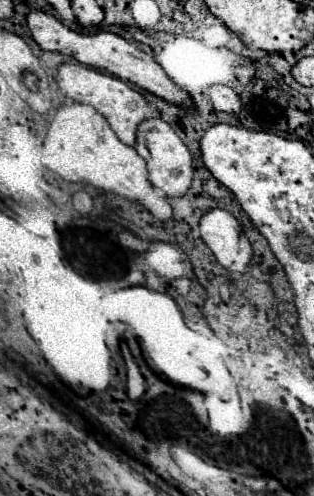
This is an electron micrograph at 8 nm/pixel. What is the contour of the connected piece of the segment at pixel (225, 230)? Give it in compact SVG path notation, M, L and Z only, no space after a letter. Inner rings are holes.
M213 209L207 215L203 215L201 239L213 251L217 261L229 271L243 273L253 257L243 227L227 211Z

